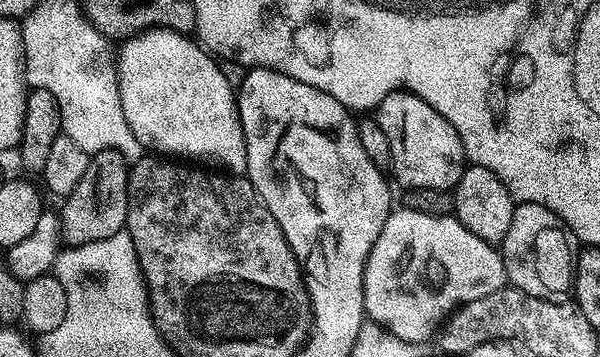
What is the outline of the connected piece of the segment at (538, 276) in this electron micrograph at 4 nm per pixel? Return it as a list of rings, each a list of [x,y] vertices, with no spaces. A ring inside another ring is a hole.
[[[523,201],[515,204],[512,223],[508,226],[508,235],[500,242],[502,262],[506,268],[506,280],[513,288],[524,291],[528,295],[543,297],[545,301],[562,299],[574,287],[574,263],[578,256],[580,242],[572,235],[572,231],[548,207],[540,207],[540,203]]]

